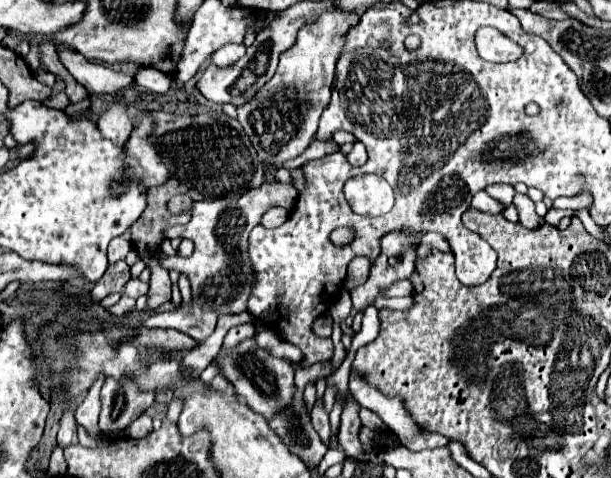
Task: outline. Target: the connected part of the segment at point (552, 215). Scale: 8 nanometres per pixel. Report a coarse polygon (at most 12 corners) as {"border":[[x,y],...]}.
{"border":[[551,208],[544,217],[557,227],[563,217],[574,216],[574,210]]}

